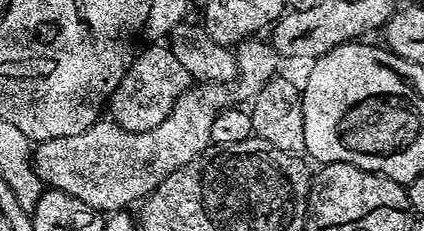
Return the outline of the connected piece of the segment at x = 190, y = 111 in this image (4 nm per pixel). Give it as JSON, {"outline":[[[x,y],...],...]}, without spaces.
{"outline":[[[245,39],[235,46],[237,74],[231,87],[224,83],[196,83],[185,88],[174,103],[170,115],[166,115],[166,119],[162,119],[162,123],[150,131],[126,131],[111,119],[98,119],[89,129],[78,131],[76,135],[41,141],[35,146],[31,155],[32,170],[36,172],[38,179],[43,181],[47,188],[66,191],[66,195],[74,195],[74,199],[82,199],[82,203],[100,210],[104,215],[123,210],[128,207],[131,201],[139,202],[154,192],[158,183],[162,183],[162,179],[166,179],[166,175],[178,171],[178,167],[190,163],[190,159],[194,159],[202,150],[208,148],[210,123],[214,121],[214,115],[218,115],[220,109],[229,108],[235,102],[232,101],[235,97],[245,97],[245,99],[255,97],[257,91],[270,78],[277,76],[278,54],[272,50],[272,46],[267,40],[256,40],[260,39]]]}

